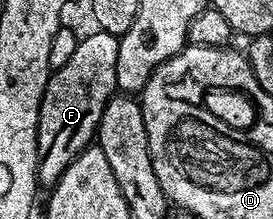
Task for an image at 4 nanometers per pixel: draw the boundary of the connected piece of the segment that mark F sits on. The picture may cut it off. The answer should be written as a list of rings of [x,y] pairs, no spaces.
[[[90,31],[86,39],[85,36],[78,38],[75,53],[67,57],[67,65],[50,74],[39,109],[37,182],[45,189],[53,188],[59,177],[63,177],[67,165],[94,142],[103,109],[117,91],[115,61],[119,61],[119,38],[106,31]]]

